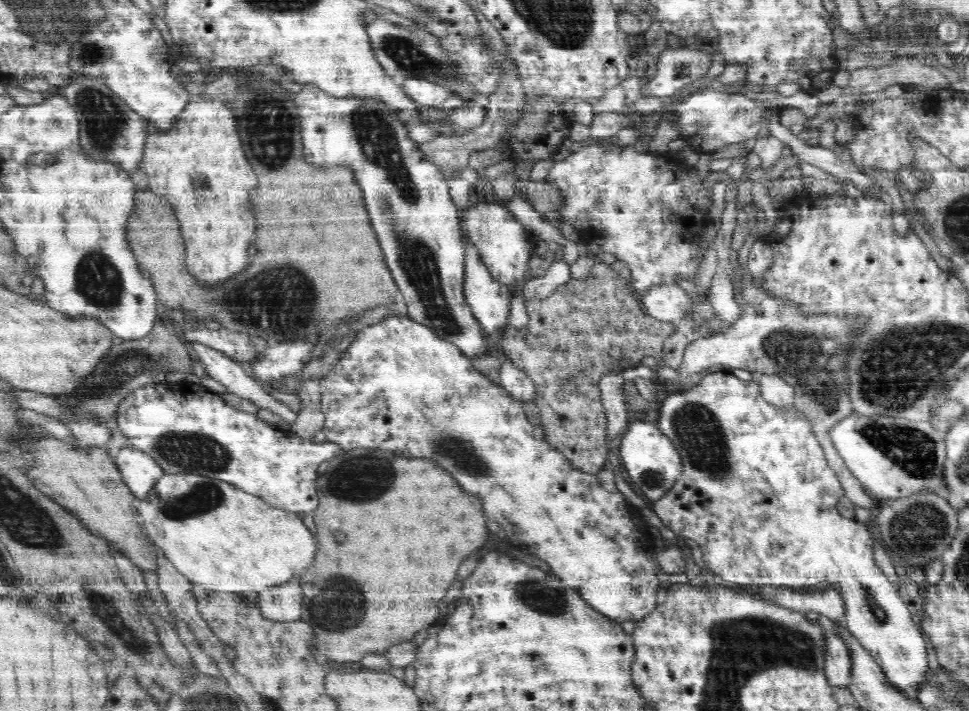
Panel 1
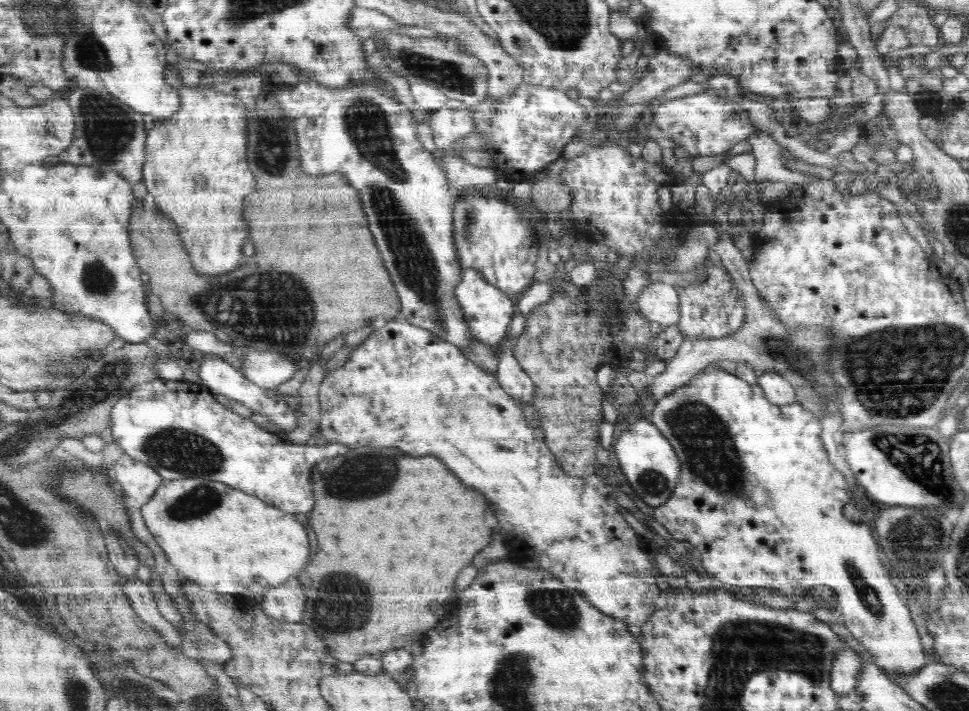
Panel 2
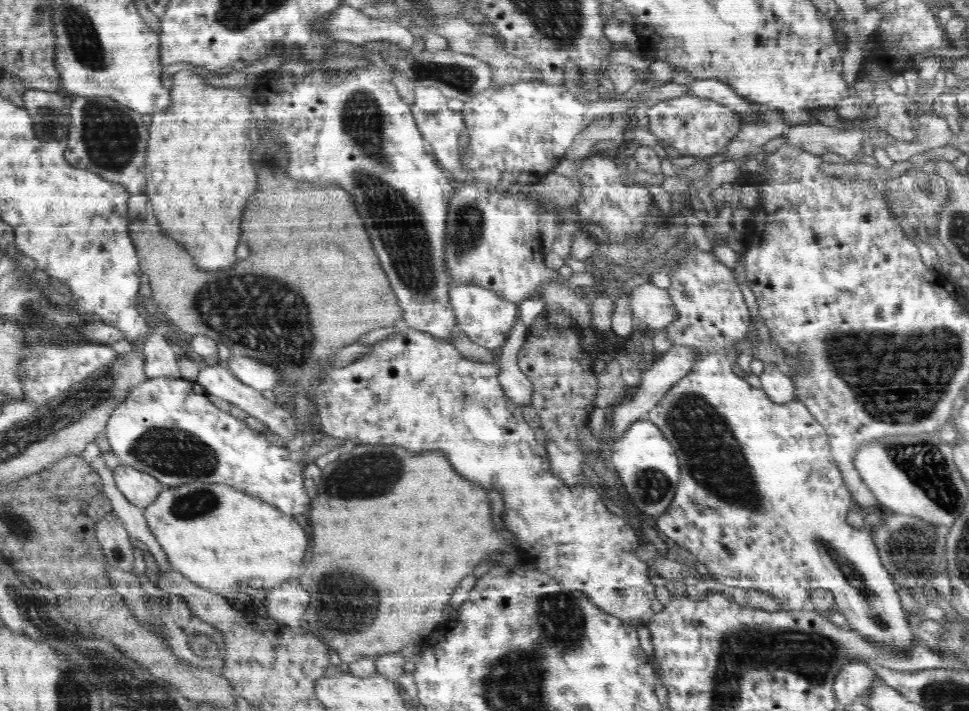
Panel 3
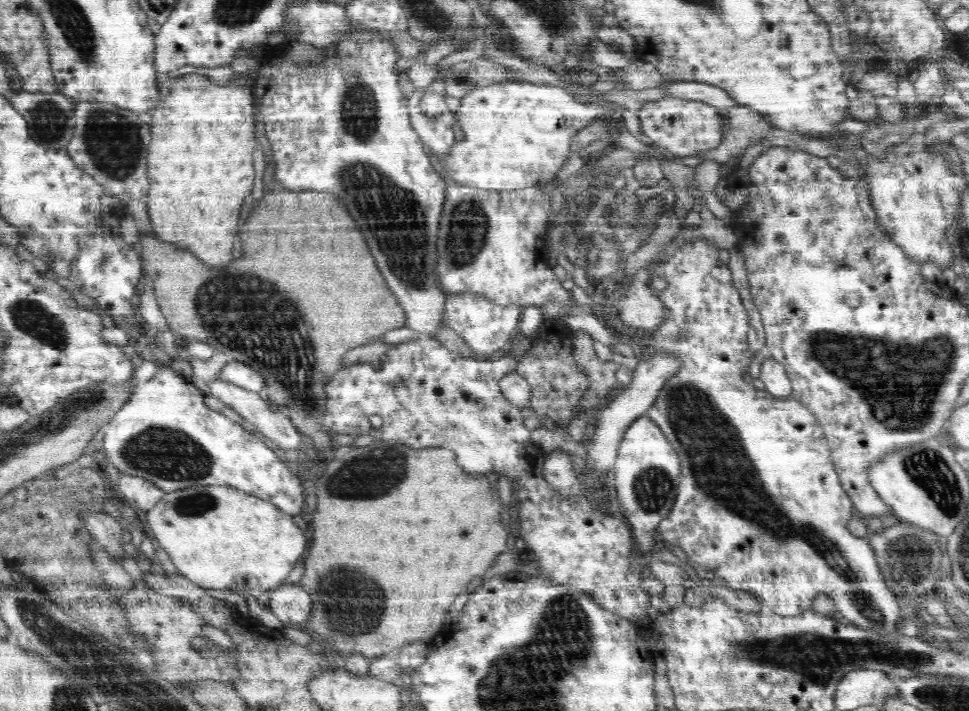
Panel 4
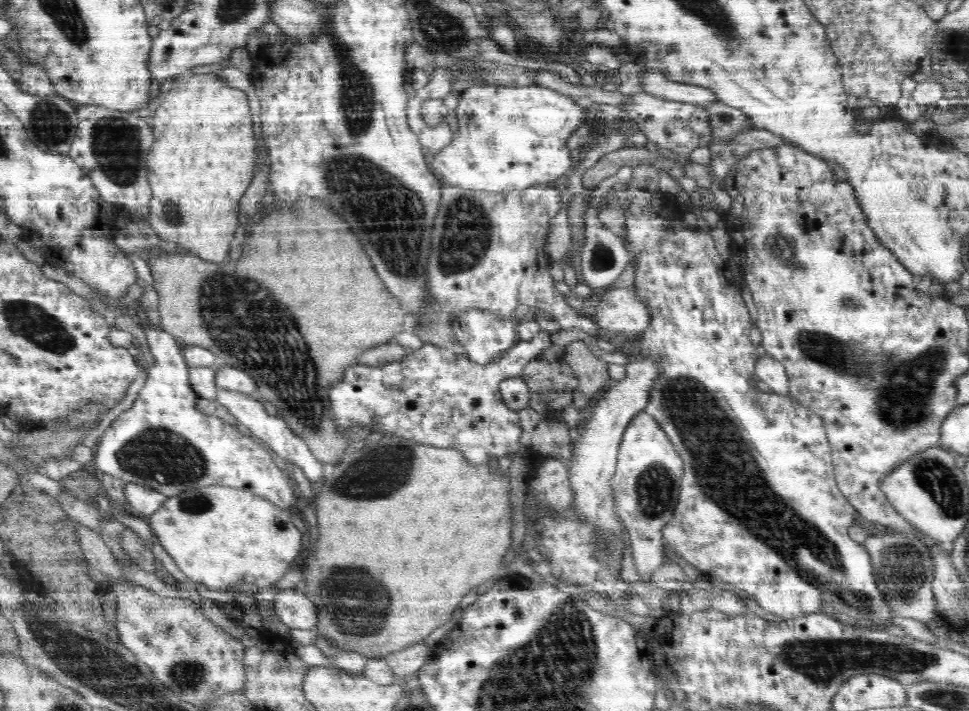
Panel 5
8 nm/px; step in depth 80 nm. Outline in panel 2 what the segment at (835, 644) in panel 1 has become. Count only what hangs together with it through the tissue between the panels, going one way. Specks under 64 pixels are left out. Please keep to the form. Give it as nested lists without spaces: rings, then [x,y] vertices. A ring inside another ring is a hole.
[[[850,647],[834,654],[830,672],[831,689],[836,695],[854,695],[862,672],[862,658]]]

